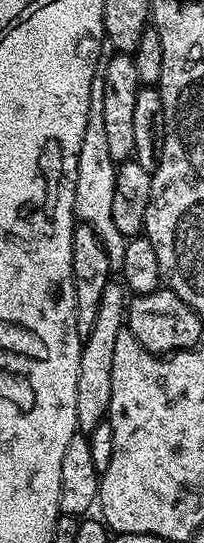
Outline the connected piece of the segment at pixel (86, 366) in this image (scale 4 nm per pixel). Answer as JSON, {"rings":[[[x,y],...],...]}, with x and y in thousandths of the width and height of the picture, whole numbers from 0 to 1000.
{"rings":[[[549,516],[490,545],[490,567],[471,567],[471,589],[412,619],[392,648],[392,692],[373,692],[373,766],[382,790],[436,796],[534,764],[549,737],[549,663],[559,661],[569,619],[608,606],[627,569],[627,536],[593,517]]]}

